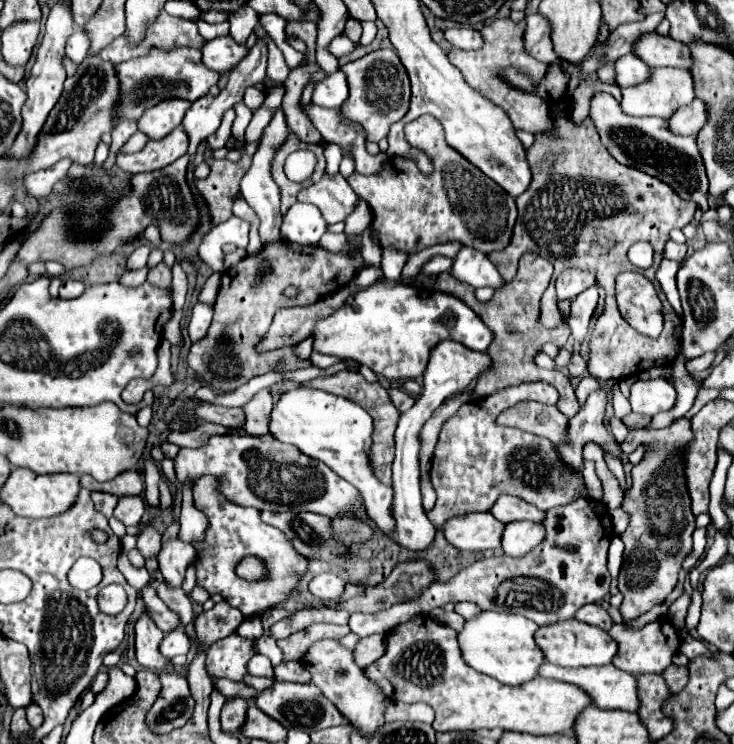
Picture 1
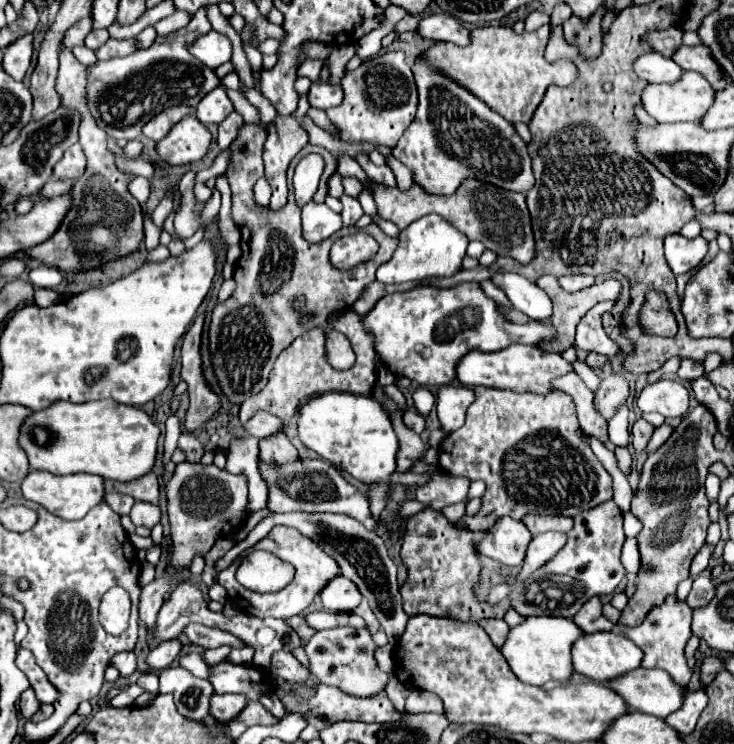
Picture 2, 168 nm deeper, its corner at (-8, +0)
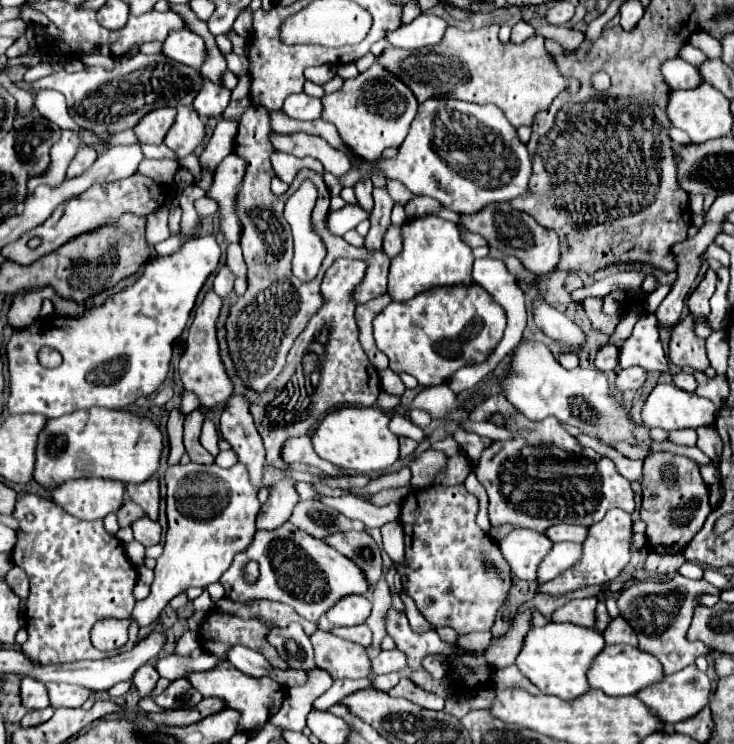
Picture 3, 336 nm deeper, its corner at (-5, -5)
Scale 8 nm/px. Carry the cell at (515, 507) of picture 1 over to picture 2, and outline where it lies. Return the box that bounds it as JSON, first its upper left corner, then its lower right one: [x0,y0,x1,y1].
[522,513,572,535]

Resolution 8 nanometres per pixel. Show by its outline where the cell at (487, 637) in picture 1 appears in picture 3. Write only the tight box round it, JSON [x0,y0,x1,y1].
[517,622,605,700]

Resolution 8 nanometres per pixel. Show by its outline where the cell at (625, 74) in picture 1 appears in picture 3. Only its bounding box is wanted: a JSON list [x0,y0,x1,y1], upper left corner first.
[661,58,705,90]

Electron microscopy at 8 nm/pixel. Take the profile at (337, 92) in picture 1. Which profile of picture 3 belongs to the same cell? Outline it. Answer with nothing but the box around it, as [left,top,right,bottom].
[281,92,321,120]

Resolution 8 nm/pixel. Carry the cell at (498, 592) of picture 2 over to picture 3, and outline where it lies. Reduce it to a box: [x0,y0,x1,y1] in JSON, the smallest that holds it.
[537,542,583,584]

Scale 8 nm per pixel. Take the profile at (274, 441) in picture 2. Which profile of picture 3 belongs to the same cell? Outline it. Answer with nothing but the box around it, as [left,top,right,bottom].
[257,480,299,530]

